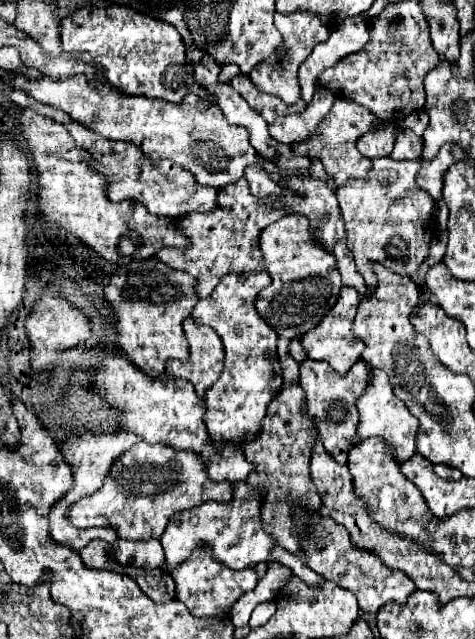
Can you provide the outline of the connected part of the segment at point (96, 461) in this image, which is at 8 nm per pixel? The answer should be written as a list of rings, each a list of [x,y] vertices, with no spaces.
[[[86,432],[78,438],[74,438],[72,444],[68,444],[64,448],[64,458],[66,462],[70,464],[70,468],[74,470],[74,490],[70,494],[66,494],[50,512],[48,520],[50,520],[50,534],[56,542],[60,542],[60,536],[64,536],[64,530],[62,528],[62,520],[64,520],[64,514],[66,514],[66,508],[70,508],[76,500],[84,498],[84,496],[90,496],[94,490],[98,490],[98,468],[104,466],[106,468],[106,474],[110,470],[110,460],[116,460],[122,452],[126,452],[132,444],[136,444],[138,438],[132,436],[130,432],[112,432],[112,434],[92,434],[92,432]]]

